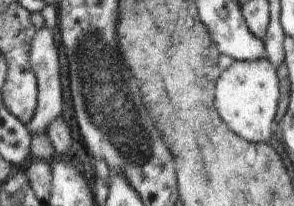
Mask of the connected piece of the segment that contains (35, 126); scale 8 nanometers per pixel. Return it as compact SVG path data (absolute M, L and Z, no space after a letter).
M46 26L35 32L29 52L30 66L37 78L37 107L27 125L29 133L42 135L51 122L62 112L62 84L60 83L60 62L54 45L53 30Z

